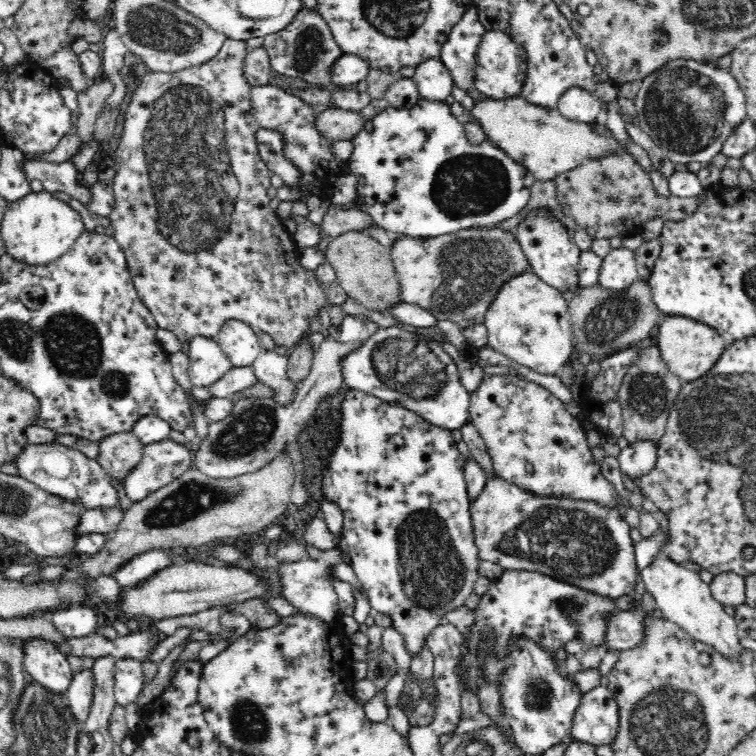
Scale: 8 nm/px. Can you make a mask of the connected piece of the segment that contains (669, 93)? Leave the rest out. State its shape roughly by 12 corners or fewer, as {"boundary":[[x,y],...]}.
{"boundary":[[672,60],[640,81],[637,126],[709,164],[747,117],[729,69]]}

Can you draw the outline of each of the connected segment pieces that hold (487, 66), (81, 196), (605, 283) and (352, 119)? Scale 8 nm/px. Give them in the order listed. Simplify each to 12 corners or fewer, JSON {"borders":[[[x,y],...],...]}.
{"borders":[[[486,31],[476,51],[474,88],[486,98],[521,94],[525,50]],[[27,159],[21,169],[48,192],[66,192],[85,206],[91,192],[68,160]],[[613,248],[603,258],[599,283],[624,290],[638,281],[634,251]],[[330,107],[316,129],[333,141],[351,140],[364,128],[359,112]]]}

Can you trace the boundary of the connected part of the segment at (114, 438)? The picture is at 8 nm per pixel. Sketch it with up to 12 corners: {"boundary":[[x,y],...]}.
{"boundary":[[132,431],[104,436],[97,462],[121,482],[145,444]]}

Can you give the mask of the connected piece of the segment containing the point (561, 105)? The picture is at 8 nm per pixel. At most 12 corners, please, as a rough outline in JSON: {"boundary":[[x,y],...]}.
{"boundary":[[569,88],[557,109],[567,120],[596,122],[599,96]]}

